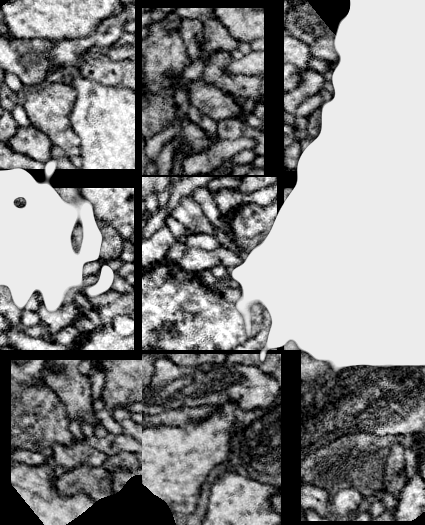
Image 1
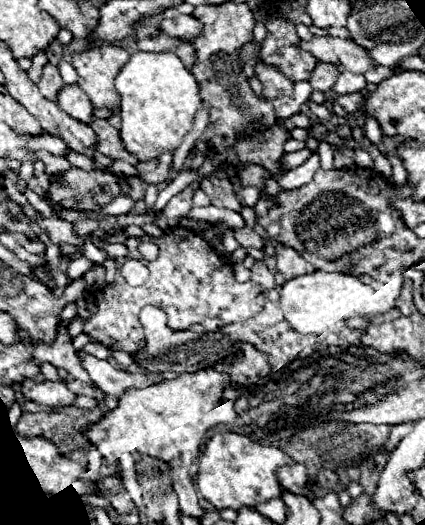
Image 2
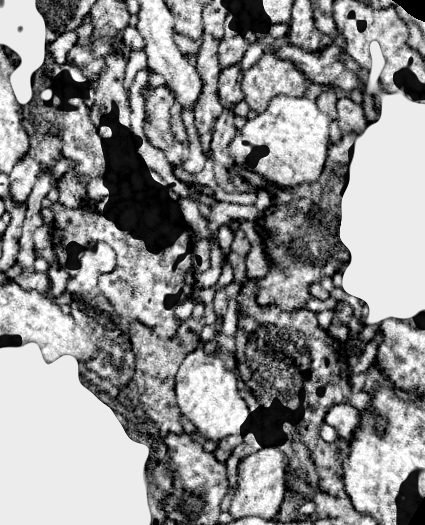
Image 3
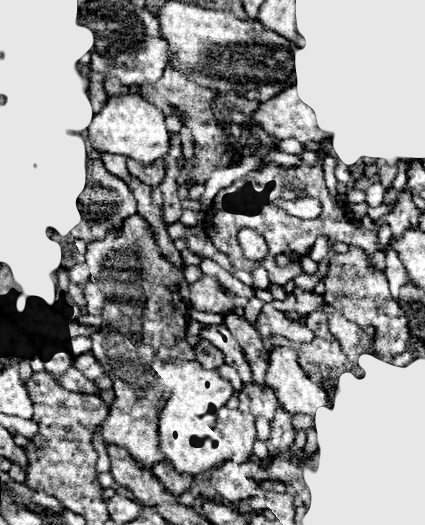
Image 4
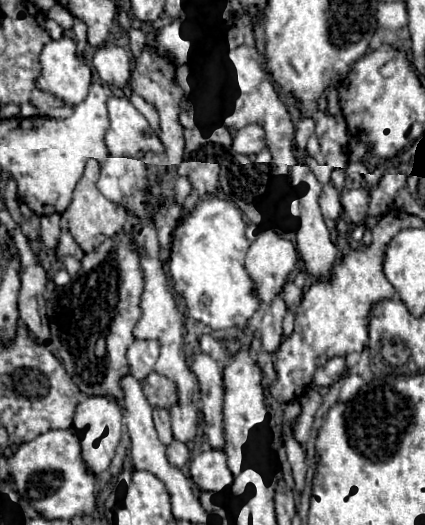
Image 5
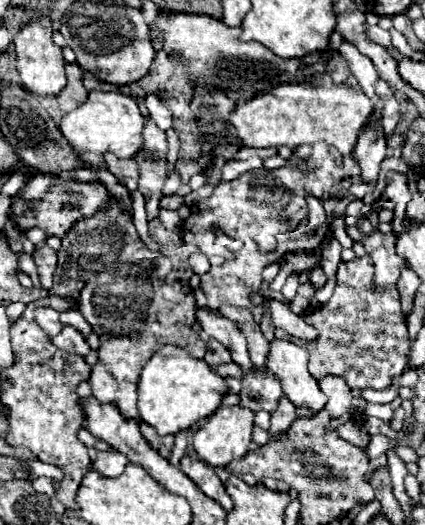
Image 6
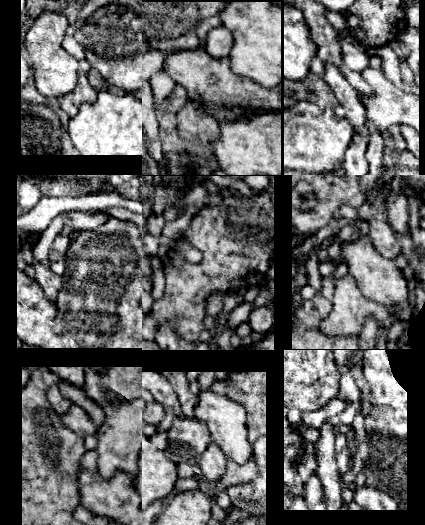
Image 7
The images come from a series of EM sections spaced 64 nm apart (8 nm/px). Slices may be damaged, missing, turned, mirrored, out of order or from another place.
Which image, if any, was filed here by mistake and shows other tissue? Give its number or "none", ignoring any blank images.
5

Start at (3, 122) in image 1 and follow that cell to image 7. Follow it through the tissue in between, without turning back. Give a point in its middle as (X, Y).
(214, 462)

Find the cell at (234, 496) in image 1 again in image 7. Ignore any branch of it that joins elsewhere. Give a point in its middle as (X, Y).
(271, 44)

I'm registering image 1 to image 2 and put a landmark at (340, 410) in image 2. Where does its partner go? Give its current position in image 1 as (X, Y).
(355, 428)

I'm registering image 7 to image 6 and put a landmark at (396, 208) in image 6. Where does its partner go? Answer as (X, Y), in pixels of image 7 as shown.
(358, 245)

